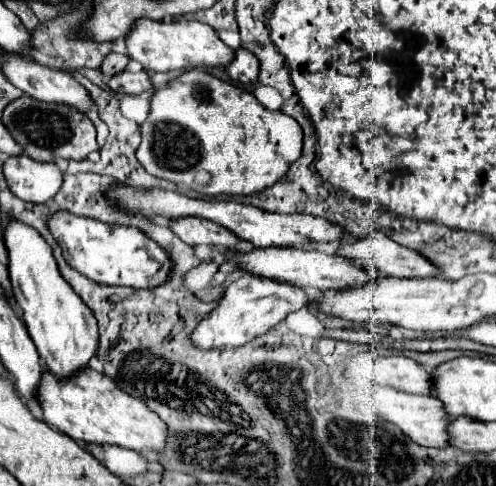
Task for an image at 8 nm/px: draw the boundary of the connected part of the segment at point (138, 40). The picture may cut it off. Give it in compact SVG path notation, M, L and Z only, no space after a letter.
M139 20L133 26L133 32L127 36L127 54L129 58L143 64L147 72L169 72L169 70L191 70L203 66L223 66L227 68L233 62L235 50L229 48L219 34L195 20L175 20L175 22L153 22L153 20Z

